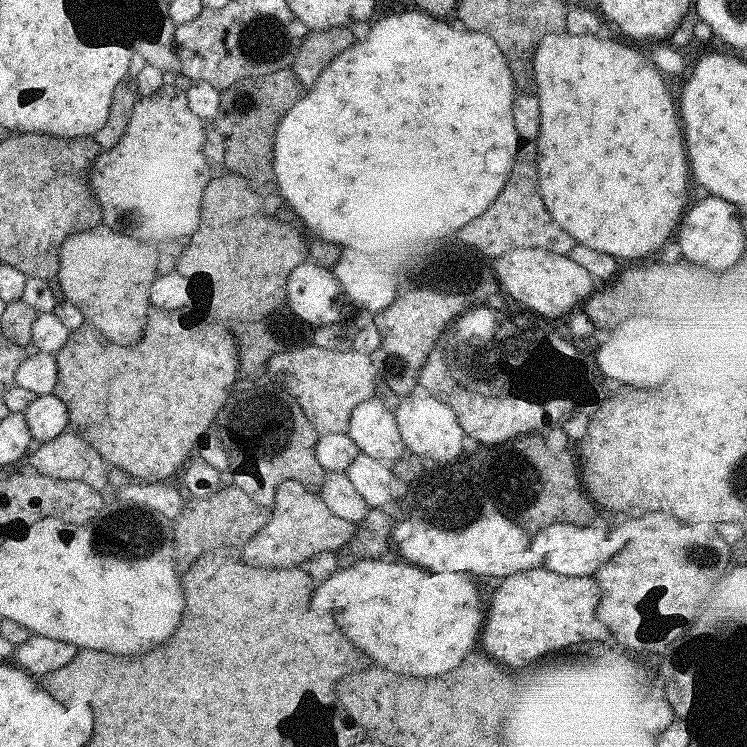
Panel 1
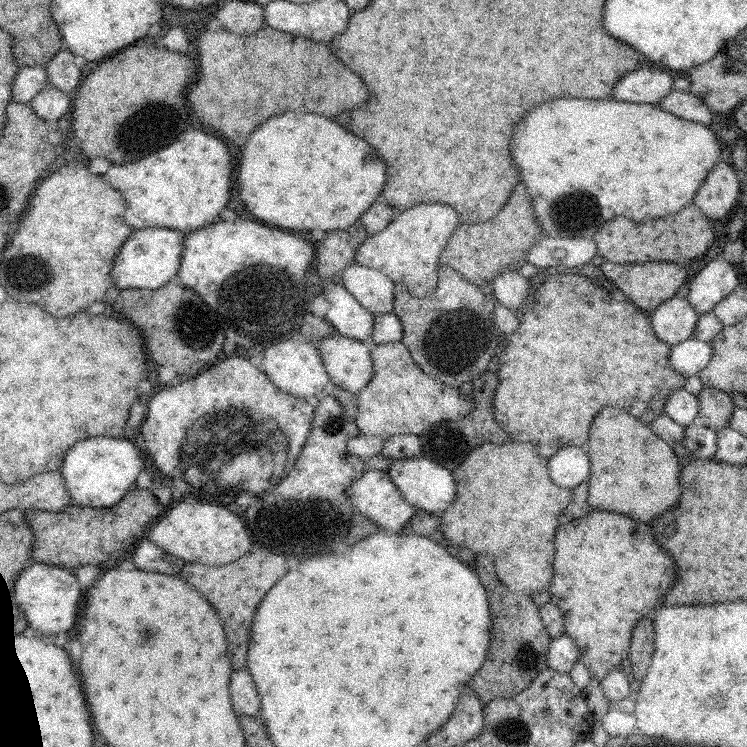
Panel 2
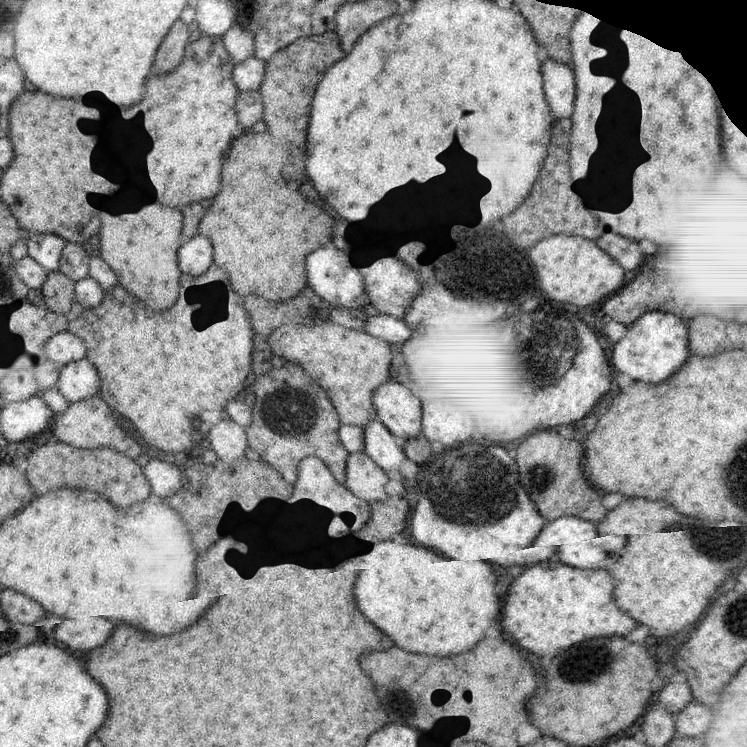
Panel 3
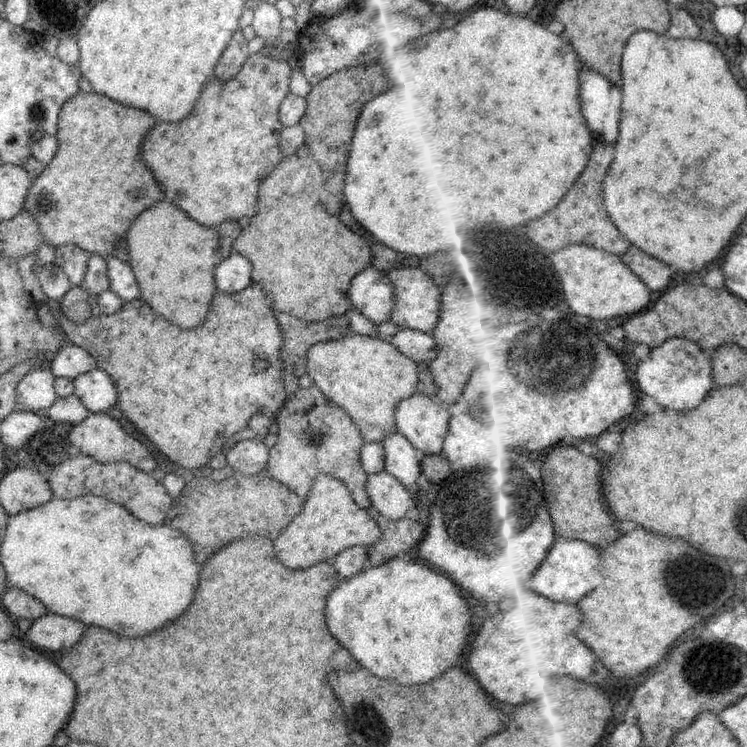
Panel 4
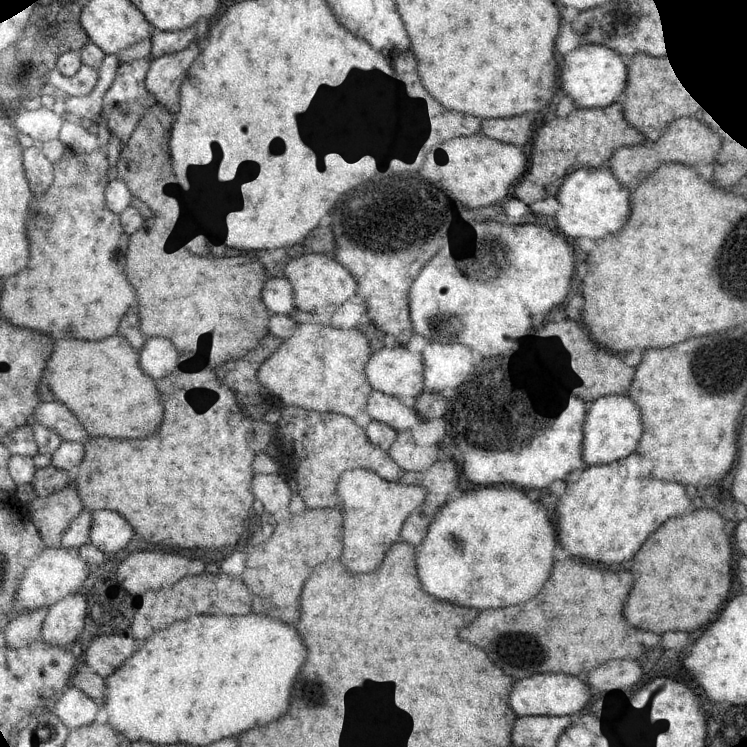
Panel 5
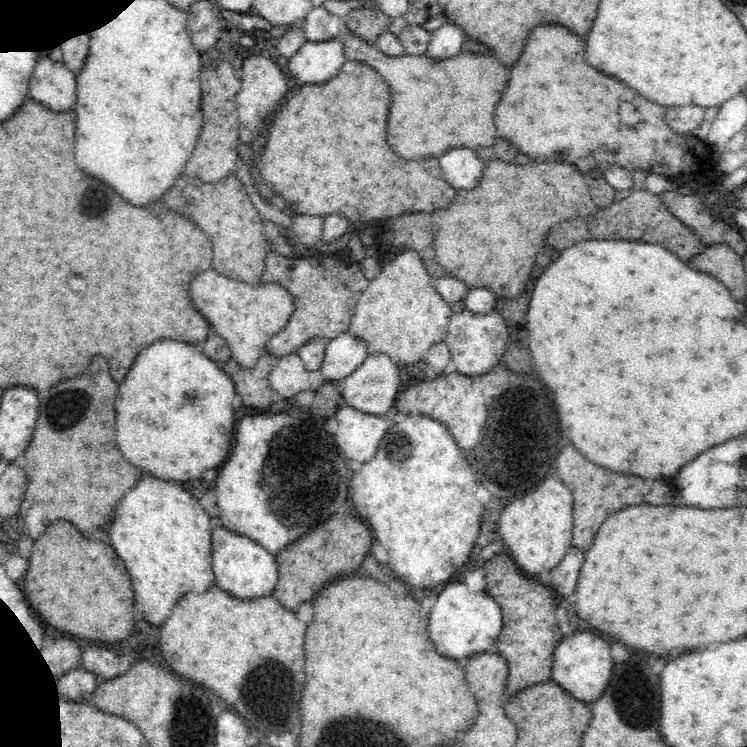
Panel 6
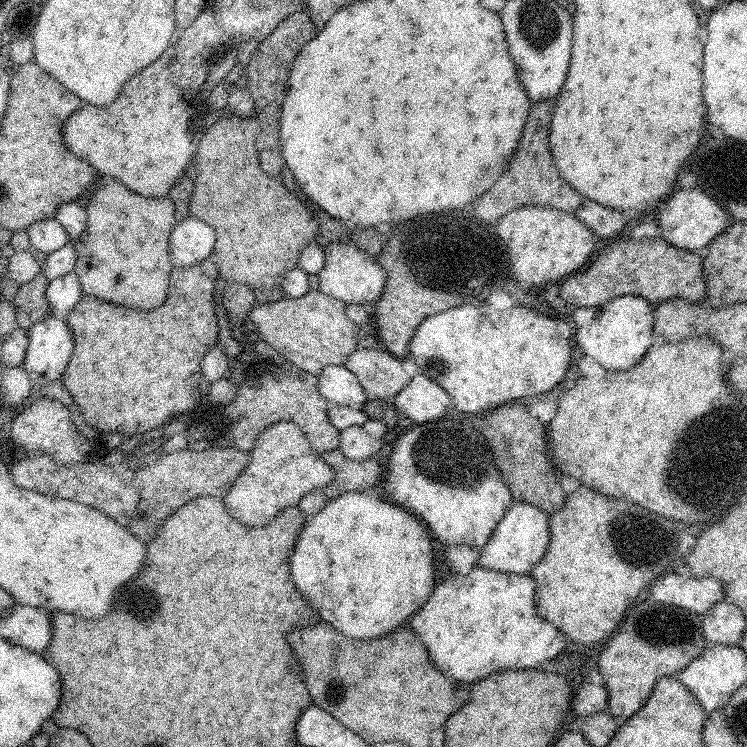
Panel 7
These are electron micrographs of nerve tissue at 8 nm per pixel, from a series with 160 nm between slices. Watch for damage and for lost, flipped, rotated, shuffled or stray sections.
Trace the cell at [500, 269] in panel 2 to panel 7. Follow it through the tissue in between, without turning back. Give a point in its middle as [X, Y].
[178, 478]

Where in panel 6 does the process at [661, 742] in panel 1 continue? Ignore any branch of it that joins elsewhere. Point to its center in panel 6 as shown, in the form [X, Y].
[79, 685]

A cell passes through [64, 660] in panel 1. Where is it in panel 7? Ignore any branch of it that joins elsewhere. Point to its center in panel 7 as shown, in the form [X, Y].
[31, 627]

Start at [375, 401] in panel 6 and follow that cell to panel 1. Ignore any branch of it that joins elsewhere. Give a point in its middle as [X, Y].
[372, 427]

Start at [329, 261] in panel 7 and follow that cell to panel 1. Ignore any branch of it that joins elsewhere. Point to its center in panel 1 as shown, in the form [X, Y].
[368, 288]

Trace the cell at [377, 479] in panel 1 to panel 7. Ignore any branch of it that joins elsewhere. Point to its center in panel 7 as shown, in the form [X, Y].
[340, 386]

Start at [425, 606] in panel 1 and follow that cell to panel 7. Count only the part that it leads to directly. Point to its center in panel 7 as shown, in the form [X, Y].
[365, 566]

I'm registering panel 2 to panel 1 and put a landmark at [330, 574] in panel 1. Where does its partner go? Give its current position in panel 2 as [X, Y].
[356, 208]

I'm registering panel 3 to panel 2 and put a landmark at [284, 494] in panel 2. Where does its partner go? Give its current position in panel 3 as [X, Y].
[501, 306]

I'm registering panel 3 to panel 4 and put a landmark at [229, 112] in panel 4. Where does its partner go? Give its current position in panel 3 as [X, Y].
[174, 88]

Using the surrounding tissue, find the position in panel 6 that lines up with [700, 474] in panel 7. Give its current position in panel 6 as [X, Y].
[348, 735]

